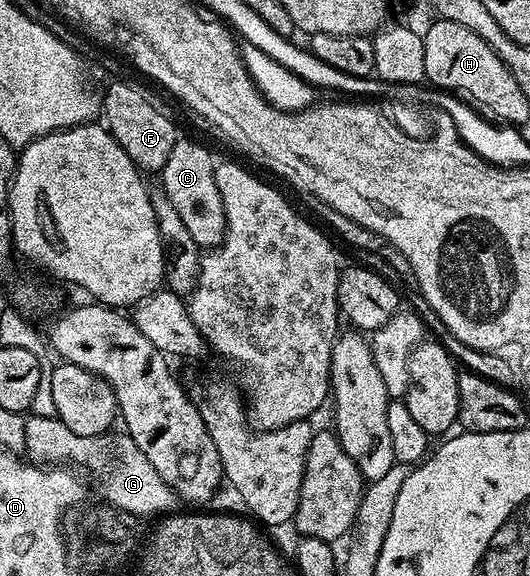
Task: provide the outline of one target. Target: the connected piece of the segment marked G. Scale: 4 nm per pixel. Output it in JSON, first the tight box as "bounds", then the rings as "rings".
{"bounds":[25,414,175,518],"rings":[[[35,414],[25,419],[25,452],[28,459],[38,464],[70,464],[95,472],[101,480],[103,494],[108,505],[150,518],[168,513],[175,503],[175,495],[149,462],[140,447],[126,432],[110,432],[101,435],[76,434],[58,417],[43,417]]]}

